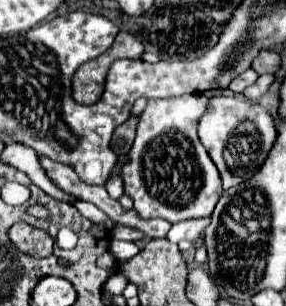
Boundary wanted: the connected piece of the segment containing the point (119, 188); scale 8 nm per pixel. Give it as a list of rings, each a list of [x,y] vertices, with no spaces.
[[[116,175],[116,177],[112,177],[108,183],[106,183],[106,191],[110,193],[110,197],[112,199],[118,199],[122,193],[124,193],[124,185],[122,185],[122,177],[120,175]]]

